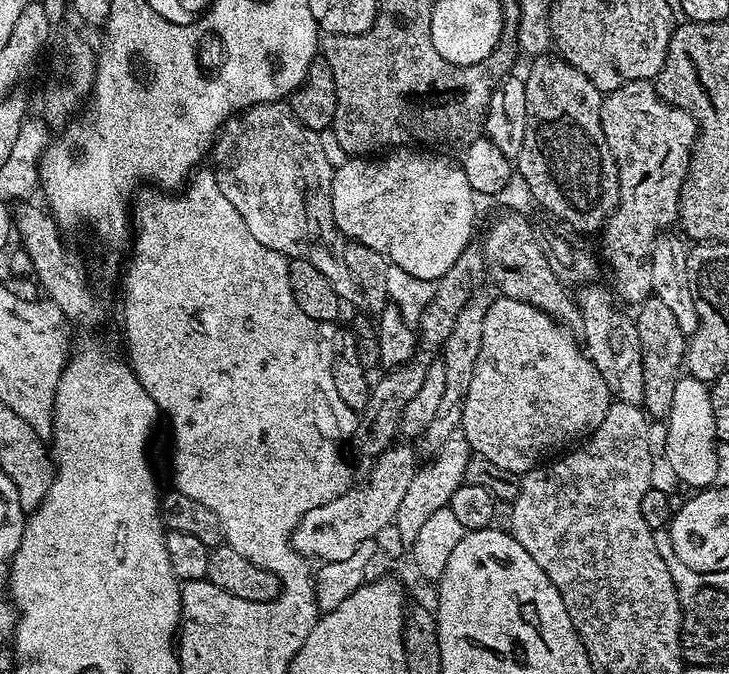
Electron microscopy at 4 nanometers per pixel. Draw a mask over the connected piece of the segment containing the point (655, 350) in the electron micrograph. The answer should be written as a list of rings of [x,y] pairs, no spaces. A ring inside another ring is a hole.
[[[654,295],[639,304],[635,309],[634,319],[642,354],[642,407],[653,421],[667,421],[670,406],[674,406],[674,386],[678,386],[682,369],[685,367],[686,334],[678,330],[678,322],[662,303],[662,298]]]

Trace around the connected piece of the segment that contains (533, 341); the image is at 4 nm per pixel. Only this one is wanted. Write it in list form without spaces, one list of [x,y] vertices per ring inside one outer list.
[[[497,295],[495,299],[496,301],[493,299],[489,303],[486,310],[486,323],[482,325],[482,346],[478,350],[478,362],[474,362],[474,378],[470,381],[470,394],[466,394],[466,402],[464,403],[462,418],[460,419],[460,428],[466,438],[466,442],[472,447],[475,455],[489,459],[490,462],[500,466],[503,470],[508,470],[515,474],[523,474],[530,471],[531,468],[537,467],[545,458],[551,457],[553,455],[551,452],[555,448],[562,447],[567,440],[577,439],[576,441],[579,441],[581,438],[587,437],[599,426],[602,418],[606,418],[606,410],[612,405],[614,397],[612,391],[606,386],[602,374],[598,374],[594,362],[588,359],[587,355],[582,351],[577,337],[575,340],[572,337],[575,335],[569,329],[557,324],[551,316],[542,314],[542,310],[538,310],[526,302],[518,302],[514,298],[506,298],[502,295]]]

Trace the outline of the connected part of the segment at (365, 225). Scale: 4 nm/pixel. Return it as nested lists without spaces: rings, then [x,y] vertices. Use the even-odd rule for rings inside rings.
[[[398,150],[388,160],[380,158],[348,158],[332,173],[332,209],[338,230],[349,241],[370,246],[388,259],[389,264],[397,264],[406,274],[414,278],[440,280],[454,262],[458,254],[473,243],[472,223],[476,220],[477,197],[472,191],[466,174],[455,159],[444,154],[425,154],[420,150]]]

